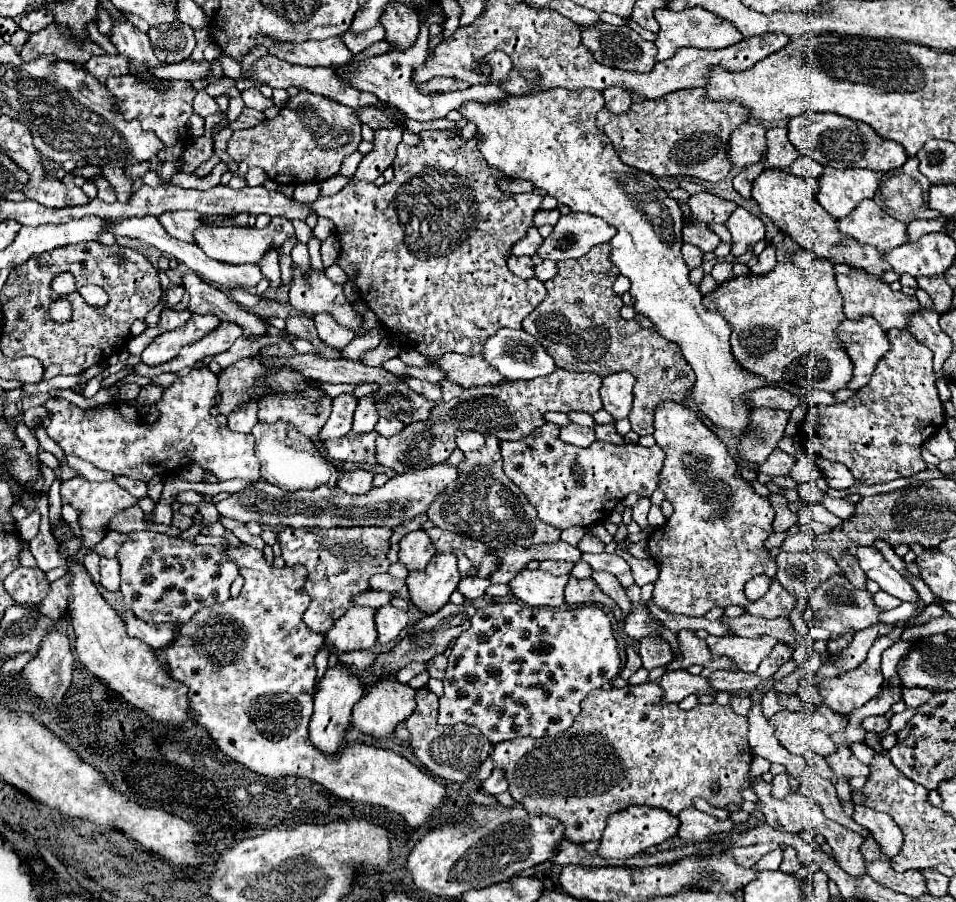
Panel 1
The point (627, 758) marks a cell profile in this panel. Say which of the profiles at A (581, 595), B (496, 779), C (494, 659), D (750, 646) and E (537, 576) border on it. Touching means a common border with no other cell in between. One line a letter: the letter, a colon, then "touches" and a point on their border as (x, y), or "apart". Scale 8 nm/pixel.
A: apart
B: touches (504, 775)
C: touches (557, 732)
D: apart
E: apart

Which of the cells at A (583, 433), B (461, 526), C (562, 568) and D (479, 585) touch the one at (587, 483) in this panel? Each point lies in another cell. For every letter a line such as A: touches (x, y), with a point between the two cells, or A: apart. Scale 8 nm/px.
A: touches (573, 444)
B: touches (523, 492)
C: apart
D: apart

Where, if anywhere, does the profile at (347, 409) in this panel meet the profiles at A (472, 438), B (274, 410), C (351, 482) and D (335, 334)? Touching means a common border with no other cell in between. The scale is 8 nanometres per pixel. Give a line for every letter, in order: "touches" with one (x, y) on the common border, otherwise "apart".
A: apart
B: touches (327, 418)
C: apart
D: apart

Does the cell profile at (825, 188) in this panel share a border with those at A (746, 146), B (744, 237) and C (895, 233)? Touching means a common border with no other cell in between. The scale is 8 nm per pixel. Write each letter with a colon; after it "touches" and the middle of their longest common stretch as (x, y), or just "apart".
A: apart
B: apart
C: touches (854, 208)

